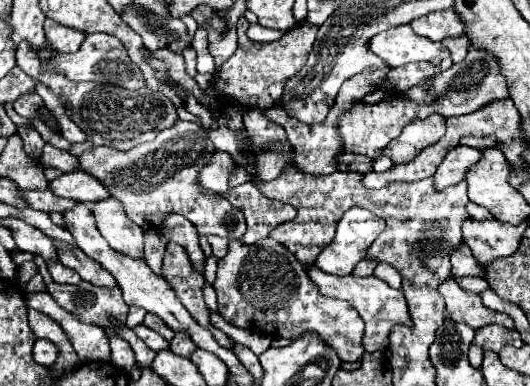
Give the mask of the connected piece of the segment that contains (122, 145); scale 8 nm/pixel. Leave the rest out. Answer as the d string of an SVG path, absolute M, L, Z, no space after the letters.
M21 43L17 49L17 65L27 75L39 77L39 81L43 81L63 101L63 105L67 109L65 113L87 135L89 143L127 151L127 149L133 149L135 145L153 141L157 137L157 133L161 133L169 125L175 125L175 121L179 119L175 105L163 93L151 91L147 87L143 87L139 91L127 91L123 87L109 85L109 83L73 83L59 73L41 75L39 63L41 63L41 59L47 59L51 55L53 53L49 53L45 49L35 53L33 49L29 49L27 43Z

